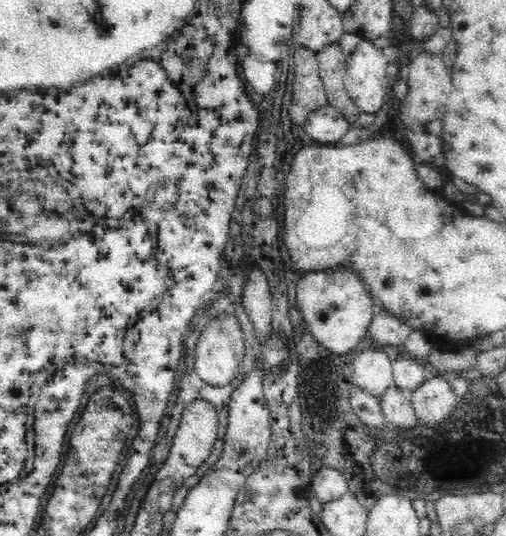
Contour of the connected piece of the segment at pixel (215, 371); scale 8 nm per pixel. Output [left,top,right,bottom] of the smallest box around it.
[195,315,245,387]

